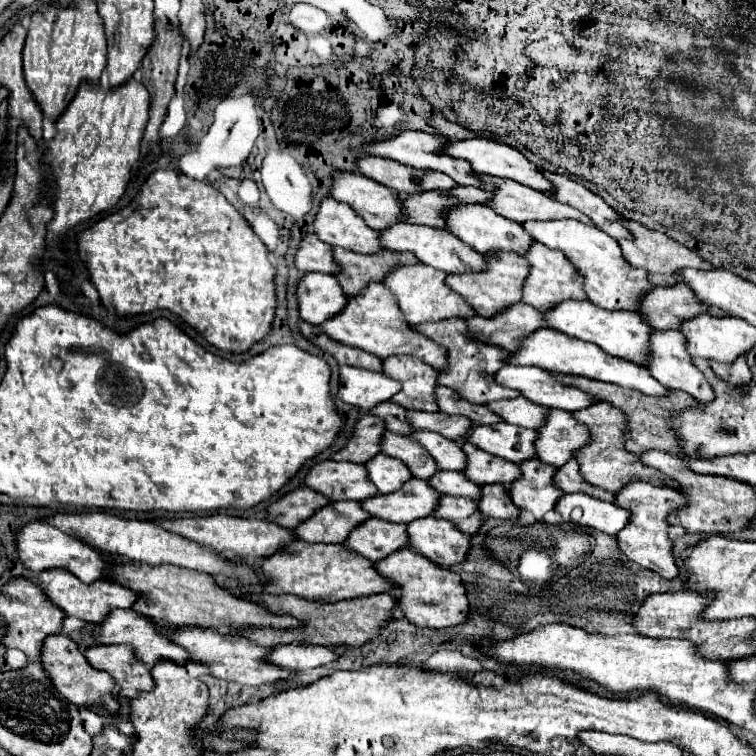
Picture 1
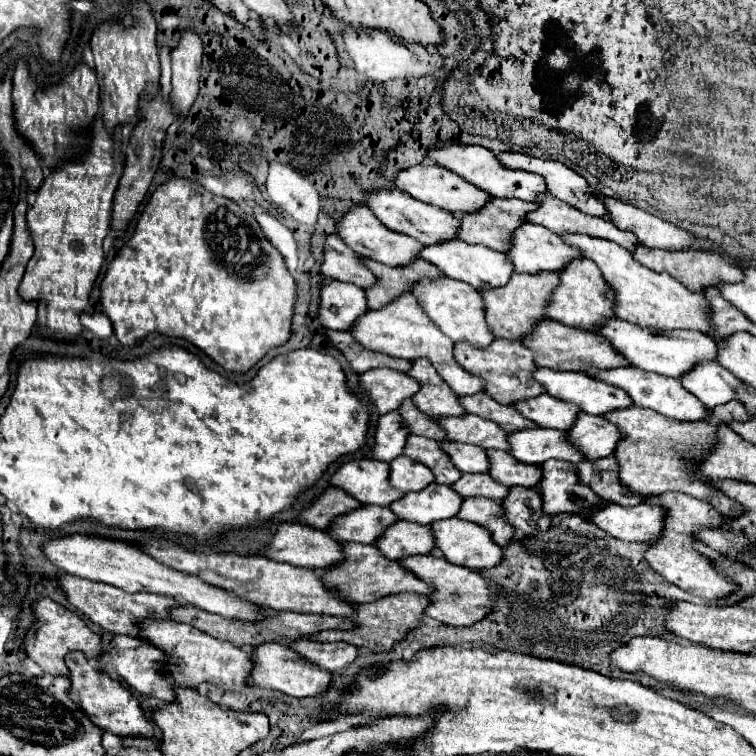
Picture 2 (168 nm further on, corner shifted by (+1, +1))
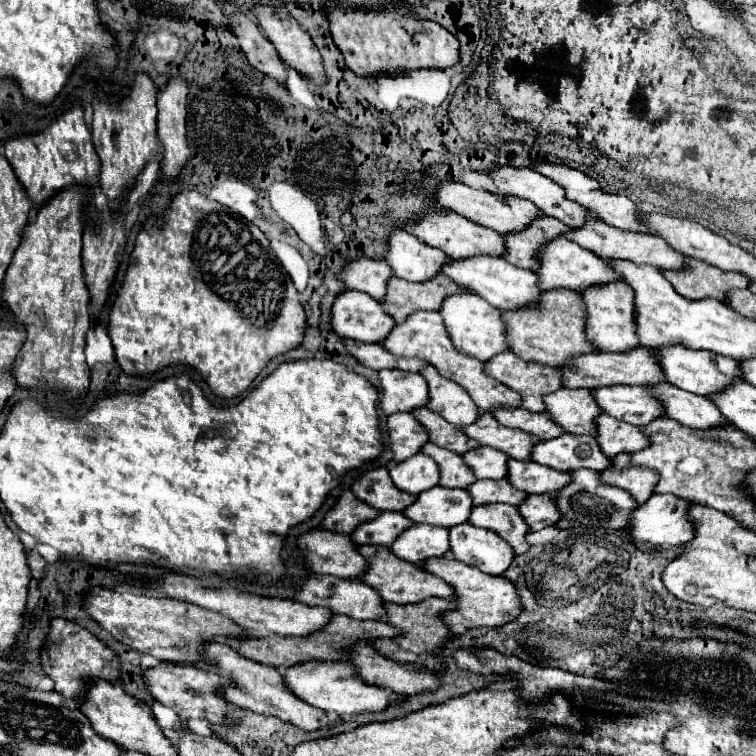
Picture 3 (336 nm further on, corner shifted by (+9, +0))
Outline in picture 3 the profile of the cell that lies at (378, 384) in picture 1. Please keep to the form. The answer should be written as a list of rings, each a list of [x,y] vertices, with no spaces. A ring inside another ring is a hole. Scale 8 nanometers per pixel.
[[[381,369],[381,411],[385,415],[411,411],[427,403],[427,381],[419,373]]]

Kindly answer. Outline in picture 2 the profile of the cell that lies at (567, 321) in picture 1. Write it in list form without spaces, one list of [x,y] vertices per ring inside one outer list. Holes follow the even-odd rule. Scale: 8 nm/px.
[[[615,318],[605,324],[599,332],[601,336],[609,338],[613,348],[617,352],[623,352],[623,356],[637,368],[647,372],[657,372],[661,376],[681,378],[689,370],[693,370],[701,362],[713,362],[717,358],[717,344],[713,338],[695,332],[695,330],[677,330],[677,332],[653,332],[653,328],[637,328],[635,324],[625,324],[623,320]]]

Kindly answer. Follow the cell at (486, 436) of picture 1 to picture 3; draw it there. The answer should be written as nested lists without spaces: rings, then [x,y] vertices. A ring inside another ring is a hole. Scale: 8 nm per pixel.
[[[563,433],[561,437],[535,443],[531,461],[557,471],[571,471],[581,467],[603,471],[611,465],[611,459],[601,453],[595,437],[571,433]]]

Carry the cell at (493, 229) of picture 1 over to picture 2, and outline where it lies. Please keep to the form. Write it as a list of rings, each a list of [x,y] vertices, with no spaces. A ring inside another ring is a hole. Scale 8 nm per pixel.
[[[523,224],[515,230],[507,256],[513,260],[517,272],[527,274],[561,272],[573,260],[583,258],[579,248],[573,248],[555,232],[537,224]]]

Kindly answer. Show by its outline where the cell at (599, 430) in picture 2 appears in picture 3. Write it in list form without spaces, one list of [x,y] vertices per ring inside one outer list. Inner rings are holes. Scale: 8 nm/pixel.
[[[605,413],[595,419],[595,427],[595,441],[601,445],[601,451],[607,457],[613,457],[617,453],[635,453],[649,445],[649,439],[641,433],[639,427],[617,421]]]

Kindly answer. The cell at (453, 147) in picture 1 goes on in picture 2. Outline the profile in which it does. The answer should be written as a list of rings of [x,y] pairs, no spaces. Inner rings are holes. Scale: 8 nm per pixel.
[[[503,152],[499,154],[499,158],[501,158],[501,164],[505,164],[507,168],[529,170],[529,172],[545,176],[549,194],[557,196],[559,200],[565,200],[577,210],[591,214],[591,216],[607,216],[603,194],[591,188],[587,180],[575,170],[571,170],[569,166],[555,162],[555,160],[533,158],[533,156],[517,154],[517,152]]]

